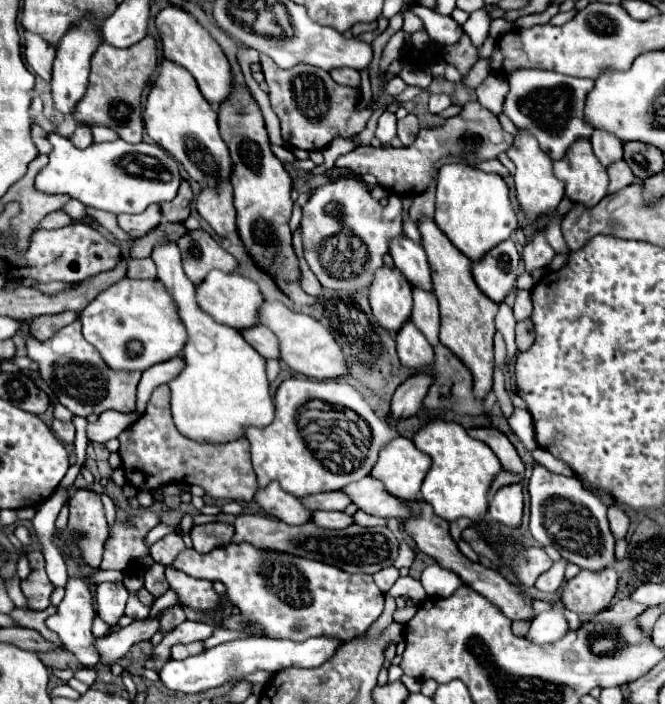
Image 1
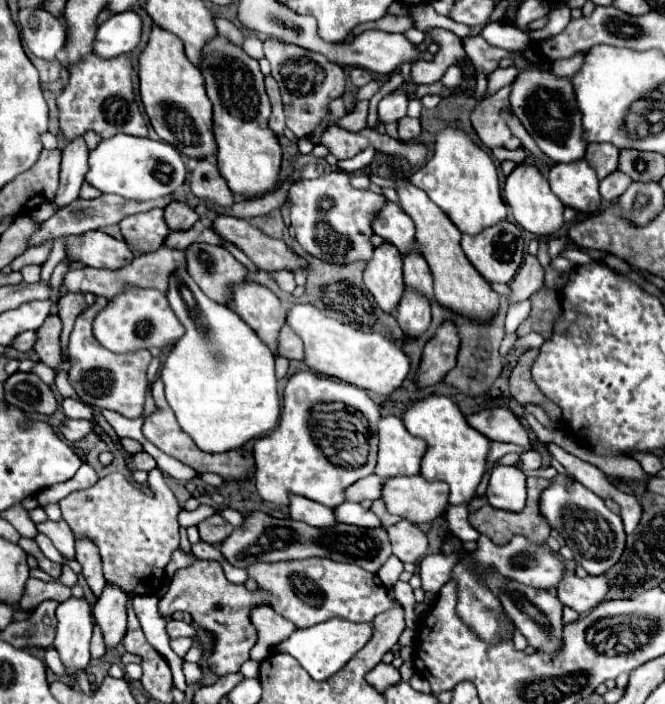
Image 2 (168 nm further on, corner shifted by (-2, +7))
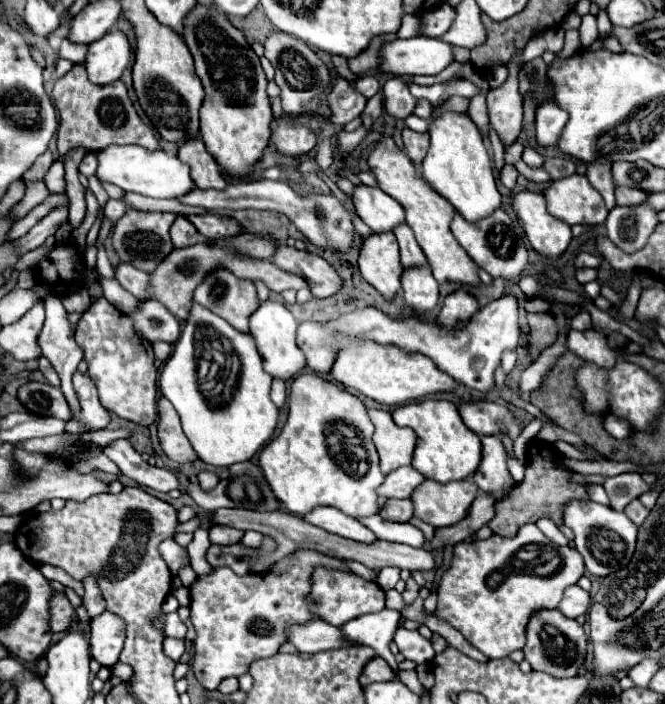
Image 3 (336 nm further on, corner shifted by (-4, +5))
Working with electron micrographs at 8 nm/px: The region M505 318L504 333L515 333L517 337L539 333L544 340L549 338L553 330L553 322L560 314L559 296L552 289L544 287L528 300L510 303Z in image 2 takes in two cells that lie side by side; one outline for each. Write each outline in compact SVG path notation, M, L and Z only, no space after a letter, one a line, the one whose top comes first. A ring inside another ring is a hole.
M544 287L532 294L529 299L532 311L516 329L515 335L519 337L536 332L545 340L552 334L553 322L556 321L557 314L560 314L559 296L557 292Z
M530 299L524 300L521 302L510 303L509 310L507 310L507 315L505 318L505 331L504 333L511 334L515 333L516 329L521 325L525 319L528 318L531 310L531 303Z

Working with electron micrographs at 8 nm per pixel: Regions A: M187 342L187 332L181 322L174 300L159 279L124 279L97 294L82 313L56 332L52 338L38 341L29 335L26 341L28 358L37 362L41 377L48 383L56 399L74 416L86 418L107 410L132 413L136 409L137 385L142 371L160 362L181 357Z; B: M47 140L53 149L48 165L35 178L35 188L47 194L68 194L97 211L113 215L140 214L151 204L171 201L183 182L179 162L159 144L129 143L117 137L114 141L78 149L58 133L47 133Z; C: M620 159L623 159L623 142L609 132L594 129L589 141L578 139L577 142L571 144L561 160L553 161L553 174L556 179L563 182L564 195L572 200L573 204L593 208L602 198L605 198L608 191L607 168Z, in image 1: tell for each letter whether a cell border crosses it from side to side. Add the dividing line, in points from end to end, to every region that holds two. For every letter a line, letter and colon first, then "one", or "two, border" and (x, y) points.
A: two, border (80, 319), (80, 329), (83, 337), (106, 364), (114, 370), (141, 371)
B: one
C: two, border (589, 140), (595, 157), (606, 168)

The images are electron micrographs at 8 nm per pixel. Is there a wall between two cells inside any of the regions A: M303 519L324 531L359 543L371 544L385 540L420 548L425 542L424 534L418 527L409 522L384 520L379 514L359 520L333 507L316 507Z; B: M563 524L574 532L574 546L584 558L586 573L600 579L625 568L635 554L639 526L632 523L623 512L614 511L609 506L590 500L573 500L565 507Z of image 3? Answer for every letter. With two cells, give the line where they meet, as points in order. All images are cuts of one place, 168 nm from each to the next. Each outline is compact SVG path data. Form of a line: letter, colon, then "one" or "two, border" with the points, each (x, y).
A: two, border (358, 520), (367, 526), (379, 539)
B: one

